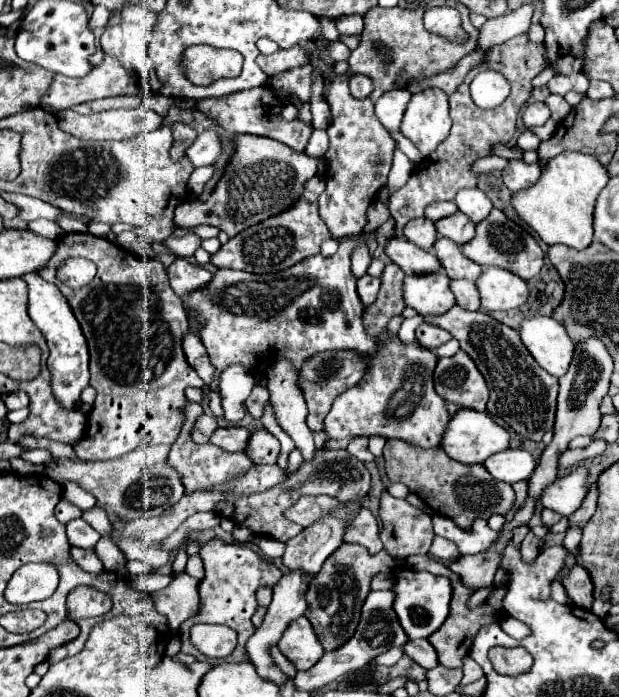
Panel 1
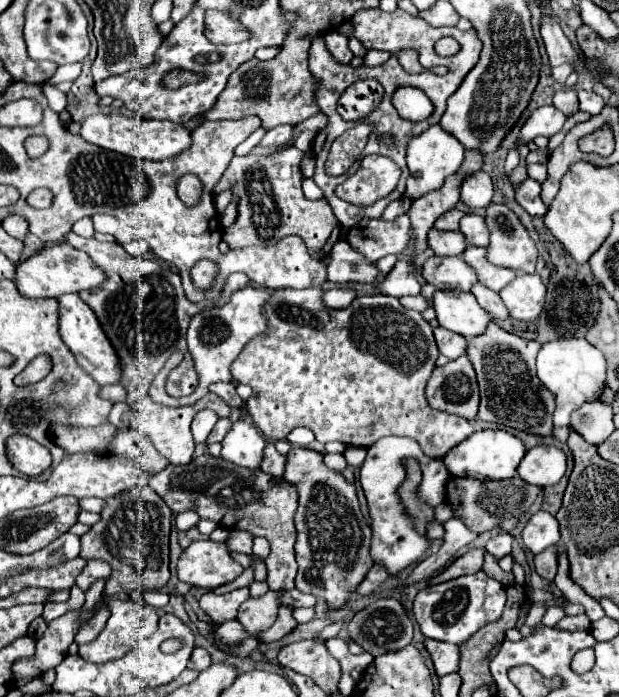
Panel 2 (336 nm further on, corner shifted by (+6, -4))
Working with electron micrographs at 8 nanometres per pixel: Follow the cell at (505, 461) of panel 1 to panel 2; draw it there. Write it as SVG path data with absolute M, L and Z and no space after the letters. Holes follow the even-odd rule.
M534 446L518 464L518 476L534 486L558 484L566 472L566 456L556 446Z

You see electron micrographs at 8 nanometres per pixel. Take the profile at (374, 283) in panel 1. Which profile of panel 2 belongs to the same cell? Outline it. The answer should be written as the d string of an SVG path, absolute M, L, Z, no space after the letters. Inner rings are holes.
M398 260L396 266L386 274L386 278L376 286L378 294L388 296L416 296L420 292L418 282L412 276L412 266L406 260Z

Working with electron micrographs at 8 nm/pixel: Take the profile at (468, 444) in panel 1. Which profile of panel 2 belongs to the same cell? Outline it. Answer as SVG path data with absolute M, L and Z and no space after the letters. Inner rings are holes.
M482 430L474 432L470 438L454 446L446 456L444 464L450 470L452 476L470 476L478 480L504 480L504 478L514 478L518 462L522 460L526 448L522 440L518 440L514 434L504 432L504 430Z

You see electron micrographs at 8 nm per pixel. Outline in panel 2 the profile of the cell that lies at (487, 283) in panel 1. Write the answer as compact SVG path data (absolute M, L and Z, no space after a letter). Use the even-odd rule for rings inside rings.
M520 274L500 290L500 298L516 320L536 320L544 308L546 286L538 274Z

